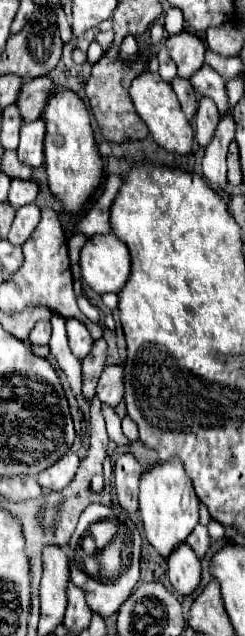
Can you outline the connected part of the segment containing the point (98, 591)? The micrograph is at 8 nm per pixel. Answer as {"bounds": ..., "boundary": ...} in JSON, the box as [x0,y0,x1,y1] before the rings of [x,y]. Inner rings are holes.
{"bounds":[71,550,139,618],"boundary":[[[131,550],[133,562],[111,584],[101,582],[95,576],[85,574],[81,568],[71,568],[71,582],[85,592],[87,606],[101,618],[109,618],[129,598],[139,580],[139,550]]]}

